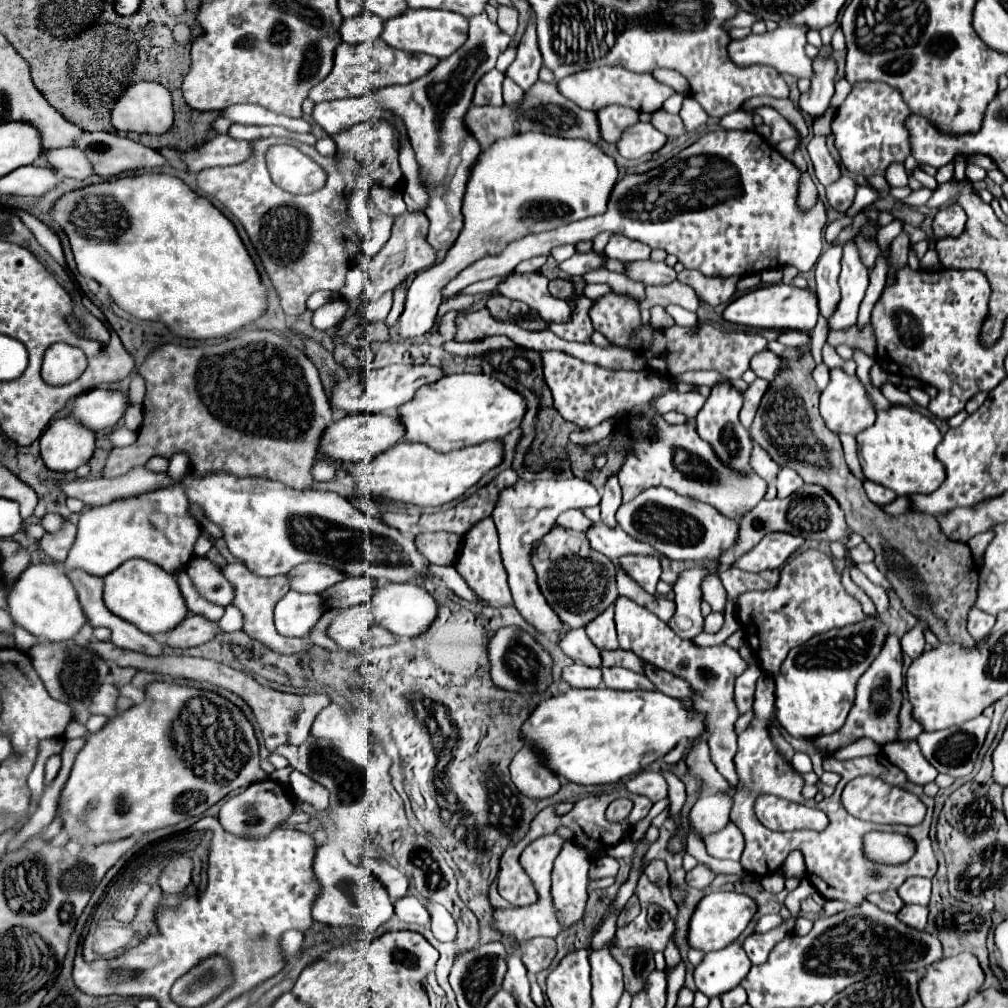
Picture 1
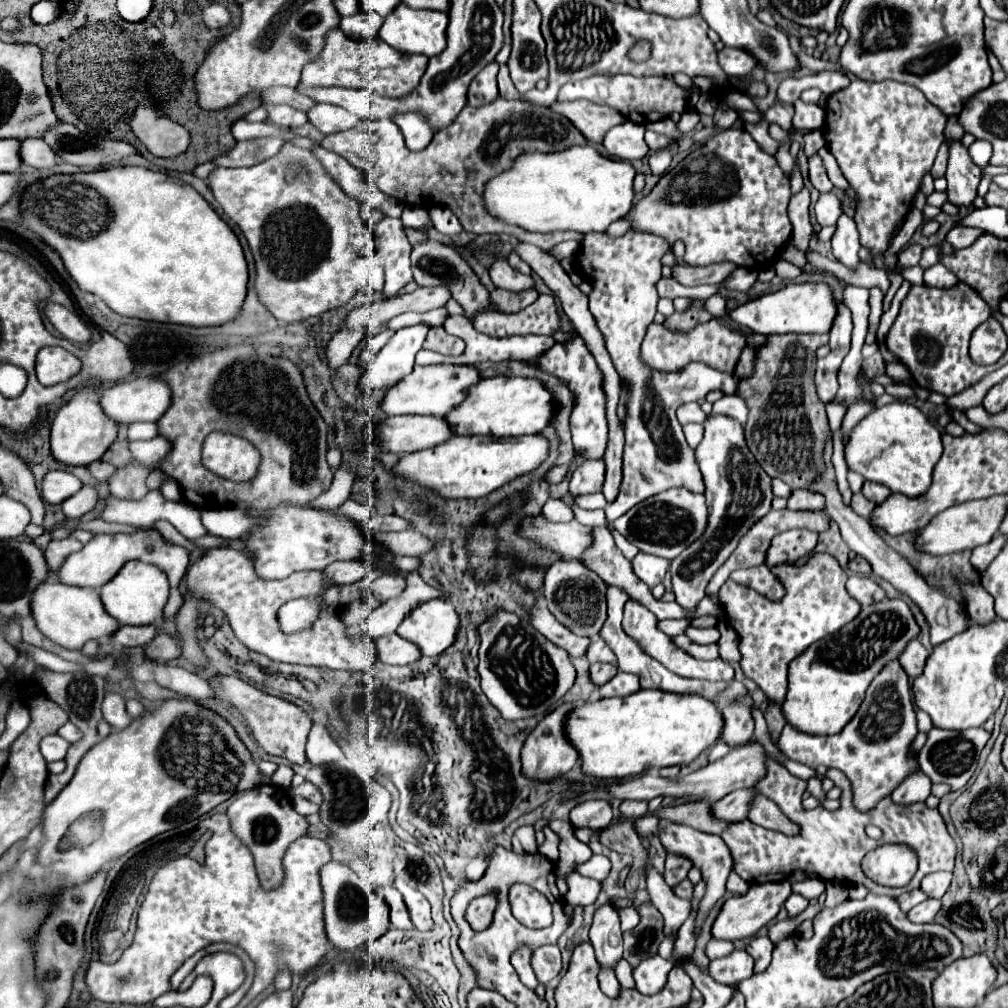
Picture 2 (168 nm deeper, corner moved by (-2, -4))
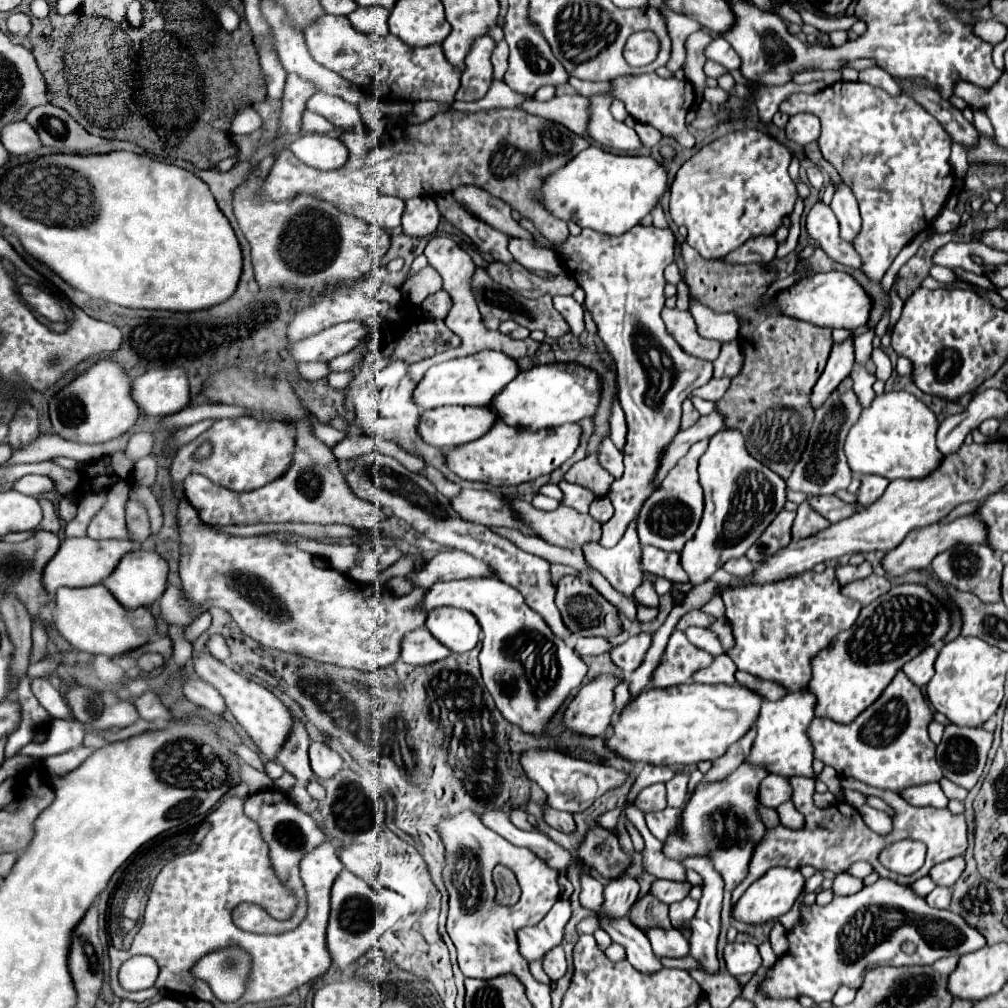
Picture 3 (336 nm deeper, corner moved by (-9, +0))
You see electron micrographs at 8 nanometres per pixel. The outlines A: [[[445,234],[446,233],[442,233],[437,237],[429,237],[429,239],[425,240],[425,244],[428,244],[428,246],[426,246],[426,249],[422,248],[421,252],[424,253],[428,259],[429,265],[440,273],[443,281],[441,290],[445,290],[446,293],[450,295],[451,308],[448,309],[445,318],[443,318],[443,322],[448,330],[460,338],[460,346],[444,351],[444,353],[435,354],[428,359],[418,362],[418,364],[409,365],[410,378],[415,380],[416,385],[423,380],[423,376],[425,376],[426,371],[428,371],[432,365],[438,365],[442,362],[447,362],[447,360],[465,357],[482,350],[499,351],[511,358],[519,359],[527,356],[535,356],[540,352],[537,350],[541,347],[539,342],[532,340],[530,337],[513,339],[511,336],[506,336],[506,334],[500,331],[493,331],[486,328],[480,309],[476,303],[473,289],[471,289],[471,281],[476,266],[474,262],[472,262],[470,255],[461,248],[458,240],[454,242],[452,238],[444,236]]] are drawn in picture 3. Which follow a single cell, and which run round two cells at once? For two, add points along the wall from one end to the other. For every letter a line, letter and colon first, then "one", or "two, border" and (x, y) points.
A: one

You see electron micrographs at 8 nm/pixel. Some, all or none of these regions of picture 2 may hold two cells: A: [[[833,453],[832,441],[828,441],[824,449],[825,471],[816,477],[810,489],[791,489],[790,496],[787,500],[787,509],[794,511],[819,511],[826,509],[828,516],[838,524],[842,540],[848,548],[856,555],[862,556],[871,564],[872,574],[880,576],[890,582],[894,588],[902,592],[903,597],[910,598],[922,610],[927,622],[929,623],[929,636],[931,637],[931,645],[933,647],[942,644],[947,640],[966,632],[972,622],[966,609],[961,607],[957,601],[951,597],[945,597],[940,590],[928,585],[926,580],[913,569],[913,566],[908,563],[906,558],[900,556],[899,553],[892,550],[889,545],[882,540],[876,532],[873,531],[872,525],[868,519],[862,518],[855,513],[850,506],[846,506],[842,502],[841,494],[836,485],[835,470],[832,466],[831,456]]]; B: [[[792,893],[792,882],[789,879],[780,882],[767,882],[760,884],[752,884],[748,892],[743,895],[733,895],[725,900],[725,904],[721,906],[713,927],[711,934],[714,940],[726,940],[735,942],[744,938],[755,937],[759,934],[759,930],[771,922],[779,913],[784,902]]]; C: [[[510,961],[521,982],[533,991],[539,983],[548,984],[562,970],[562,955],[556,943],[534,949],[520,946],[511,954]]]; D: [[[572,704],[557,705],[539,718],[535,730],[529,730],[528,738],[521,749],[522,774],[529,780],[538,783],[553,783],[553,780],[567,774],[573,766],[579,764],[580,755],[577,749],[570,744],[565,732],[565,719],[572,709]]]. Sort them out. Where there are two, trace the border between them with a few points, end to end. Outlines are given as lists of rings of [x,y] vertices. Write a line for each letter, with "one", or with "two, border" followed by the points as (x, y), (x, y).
A: two, border (810, 488), (818, 491), (823, 496), (825, 500), (824, 508)
B: one
C: two, border (532, 949), (529, 963), (534, 976), (539, 982)
D: one

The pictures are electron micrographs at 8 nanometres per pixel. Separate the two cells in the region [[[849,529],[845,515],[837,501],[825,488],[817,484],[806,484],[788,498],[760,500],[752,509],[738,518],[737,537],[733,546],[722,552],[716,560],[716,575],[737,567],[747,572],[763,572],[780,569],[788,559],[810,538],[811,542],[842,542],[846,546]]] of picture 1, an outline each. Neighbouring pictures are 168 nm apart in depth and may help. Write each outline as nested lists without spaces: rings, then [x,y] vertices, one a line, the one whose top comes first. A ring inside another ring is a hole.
[[[806,484],[788,498],[774,498],[774,500],[760,500],[752,509],[738,518],[737,537],[733,546],[722,552],[716,560],[716,575],[721,575],[729,568],[736,565],[737,560],[747,554],[752,548],[759,544],[760,540],[769,532],[788,532],[801,538],[810,538],[811,542],[842,542],[846,546],[849,529],[845,523],[845,515],[837,501],[825,488],[817,484]]]
[[[769,532],[759,544],[741,556],[735,567],[747,572],[780,569],[797,554],[806,540],[788,532]]]

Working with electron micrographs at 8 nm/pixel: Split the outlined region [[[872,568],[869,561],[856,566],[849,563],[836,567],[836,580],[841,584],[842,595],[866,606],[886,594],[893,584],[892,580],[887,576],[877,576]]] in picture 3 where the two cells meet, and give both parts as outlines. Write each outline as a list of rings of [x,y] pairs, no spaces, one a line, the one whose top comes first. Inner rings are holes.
[[[864,561],[862,564],[852,566],[850,563],[844,566],[838,566],[835,568],[835,575],[838,584],[844,586],[845,584],[850,584],[850,582],[855,582],[861,578],[866,578],[873,573],[873,566],[871,562]]]
[[[872,573],[866,578],[841,586],[840,592],[851,600],[858,601],[862,606],[866,606],[886,594],[892,584],[893,582],[889,577],[877,576]]]

